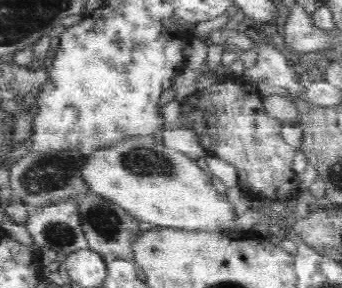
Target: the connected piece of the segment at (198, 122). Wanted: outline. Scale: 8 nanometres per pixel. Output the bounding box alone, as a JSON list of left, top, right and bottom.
[178,71,301,203]

